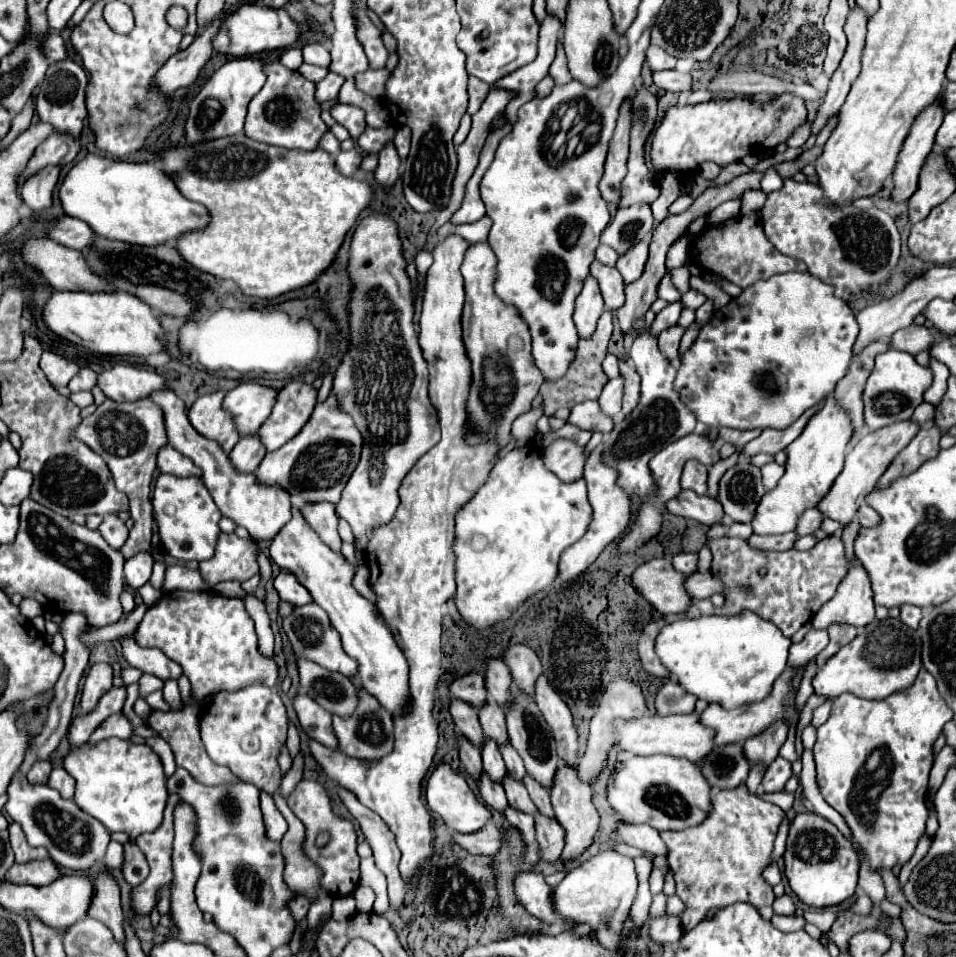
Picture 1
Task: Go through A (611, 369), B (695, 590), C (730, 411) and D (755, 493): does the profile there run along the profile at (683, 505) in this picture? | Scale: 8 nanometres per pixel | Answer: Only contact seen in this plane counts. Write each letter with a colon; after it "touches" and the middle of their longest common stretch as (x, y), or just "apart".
A: apart
B: apart
C: apart
D: touches (722, 507)

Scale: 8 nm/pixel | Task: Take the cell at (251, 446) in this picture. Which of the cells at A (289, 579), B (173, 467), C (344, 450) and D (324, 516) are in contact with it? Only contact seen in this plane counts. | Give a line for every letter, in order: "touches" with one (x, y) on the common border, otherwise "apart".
A: apart
B: apart
C: touches (259, 462)
D: apart

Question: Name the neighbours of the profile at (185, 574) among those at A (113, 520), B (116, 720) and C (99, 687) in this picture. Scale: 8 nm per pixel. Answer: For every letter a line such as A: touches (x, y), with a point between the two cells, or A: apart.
A: apart
B: apart
C: apart

